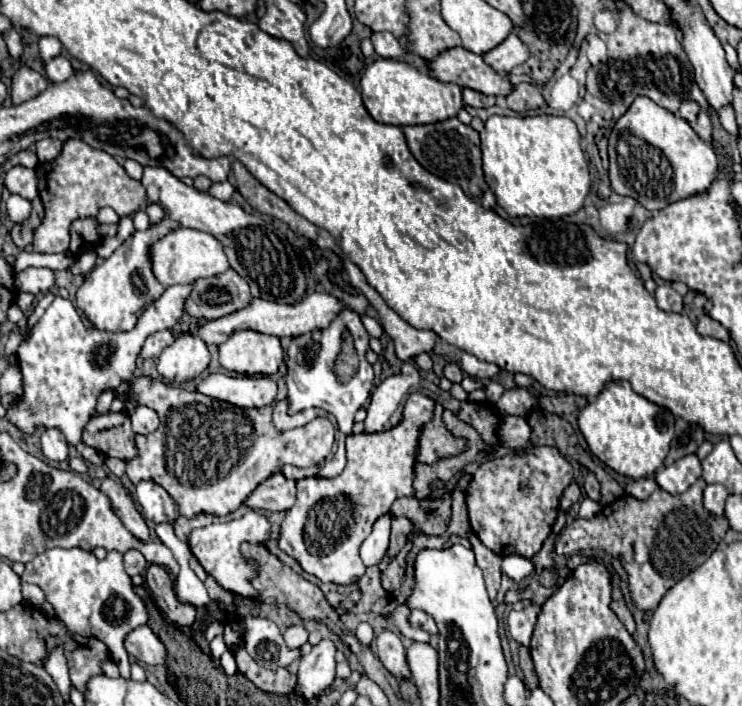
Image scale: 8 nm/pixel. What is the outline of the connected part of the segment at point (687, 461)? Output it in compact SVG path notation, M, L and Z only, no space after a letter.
M696 454L684 456L676 460L672 466L666 466L656 472L656 482L660 488L664 488L670 494L682 494L686 492L698 478L702 476L700 460Z

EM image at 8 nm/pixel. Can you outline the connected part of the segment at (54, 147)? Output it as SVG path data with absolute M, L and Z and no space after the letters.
M42 140L42 142L36 142L36 154L38 154L38 160L40 162L52 162L62 150L62 142L60 140Z

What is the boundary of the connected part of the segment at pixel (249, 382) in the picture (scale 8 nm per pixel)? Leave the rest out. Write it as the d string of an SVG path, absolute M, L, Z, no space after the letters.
M210 374L198 384L198 392L230 402L238 408L262 408L274 404L278 386L268 376L248 378L248 376Z

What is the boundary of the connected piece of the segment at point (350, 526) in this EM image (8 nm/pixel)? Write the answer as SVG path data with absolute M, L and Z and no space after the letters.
M419 392L412 393L404 406L404 420L398 426L386 432L348 436L348 462L338 478L298 480L296 504L286 512L282 522L280 548L294 556L308 574L314 574L326 584L332 582L340 586L354 584L364 576L366 568L358 558L362 540L370 534L376 518L390 512L396 498L414 496L412 476L418 436L426 420L432 420L432 408L434 400Z

